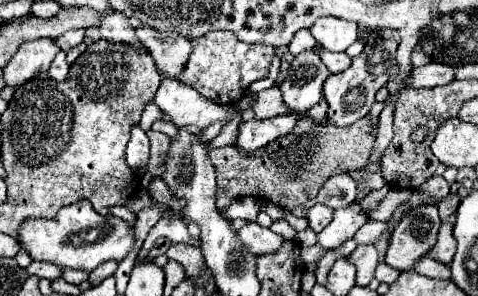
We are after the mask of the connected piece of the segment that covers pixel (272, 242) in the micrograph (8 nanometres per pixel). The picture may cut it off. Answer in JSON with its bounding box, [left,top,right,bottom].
[237,221,285,255]

